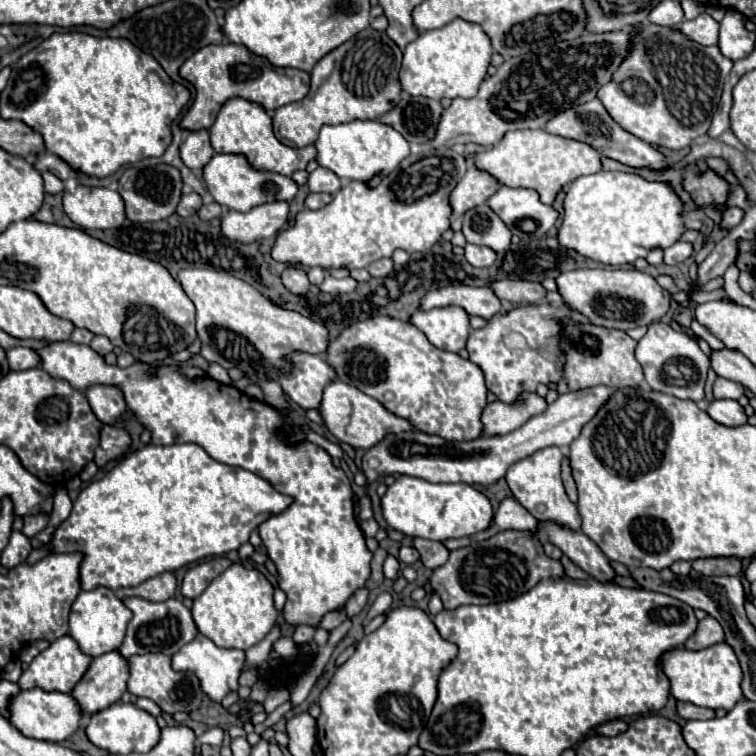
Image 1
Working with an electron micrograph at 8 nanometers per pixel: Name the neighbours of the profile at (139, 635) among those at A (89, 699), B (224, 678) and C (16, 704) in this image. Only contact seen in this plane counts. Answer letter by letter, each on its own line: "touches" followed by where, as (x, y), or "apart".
A: touches (121, 656)
B: touches (183, 645)
C: apart

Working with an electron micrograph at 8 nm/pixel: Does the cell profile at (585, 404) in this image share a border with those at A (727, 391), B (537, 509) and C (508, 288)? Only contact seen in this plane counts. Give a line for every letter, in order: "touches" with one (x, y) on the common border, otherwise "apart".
A: apart
B: touches (531, 455)
C: apart

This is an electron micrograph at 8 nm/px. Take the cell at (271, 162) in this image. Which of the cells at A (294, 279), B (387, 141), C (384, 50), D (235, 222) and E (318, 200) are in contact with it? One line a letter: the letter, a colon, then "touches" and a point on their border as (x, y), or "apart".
A: apart
B: touches (316, 151)
C: touches (284, 143)
D: apart
E: apart

